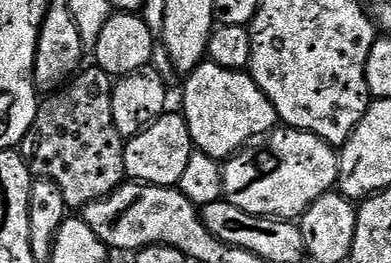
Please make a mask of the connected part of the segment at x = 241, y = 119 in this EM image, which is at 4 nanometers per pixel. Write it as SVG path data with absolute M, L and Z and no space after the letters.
M206 59L184 81L183 116L191 131L191 139L198 150L216 161L224 162L246 145L278 128L279 118L275 107L248 72L219 67L214 61Z

